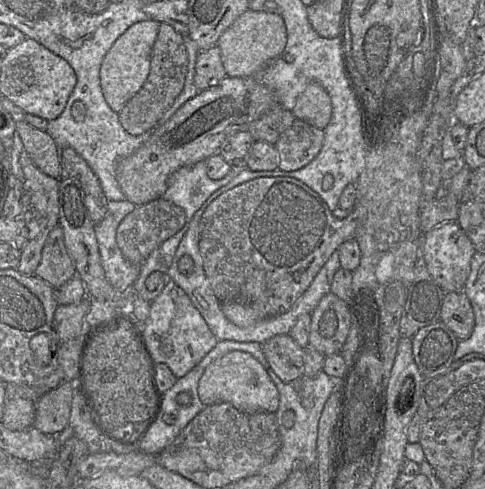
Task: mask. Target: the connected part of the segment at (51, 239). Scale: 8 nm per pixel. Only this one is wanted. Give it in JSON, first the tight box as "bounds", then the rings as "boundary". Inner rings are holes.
{"bounds":[34,225,76,288],"boundary":[[[59,225],[48,235],[34,275],[53,288],[63,285],[76,275],[74,262],[65,247],[64,233]]]}

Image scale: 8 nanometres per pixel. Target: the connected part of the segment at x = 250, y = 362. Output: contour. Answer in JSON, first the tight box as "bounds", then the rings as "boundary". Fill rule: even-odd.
{"bounds":[198,351,279,414],"boundary":[[[232,351],[214,360],[198,383],[198,395],[205,405],[226,402],[247,414],[275,413],[279,407],[279,391],[263,365],[250,353]]]}

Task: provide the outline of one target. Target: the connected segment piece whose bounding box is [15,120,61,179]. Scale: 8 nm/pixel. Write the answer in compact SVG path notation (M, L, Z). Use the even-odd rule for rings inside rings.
M25 120L15 122L15 125L24 150L35 166L46 175L60 179L61 149L54 139L46 131L31 126Z

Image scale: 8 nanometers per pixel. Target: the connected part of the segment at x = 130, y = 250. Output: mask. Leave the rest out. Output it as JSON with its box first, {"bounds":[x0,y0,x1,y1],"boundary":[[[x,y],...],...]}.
{"bounds":[116,198,186,265],"boundary":[[[163,198],[137,206],[117,229],[116,239],[125,259],[134,265],[142,265],[148,256],[164,241],[178,233],[186,223],[186,212]]]}

